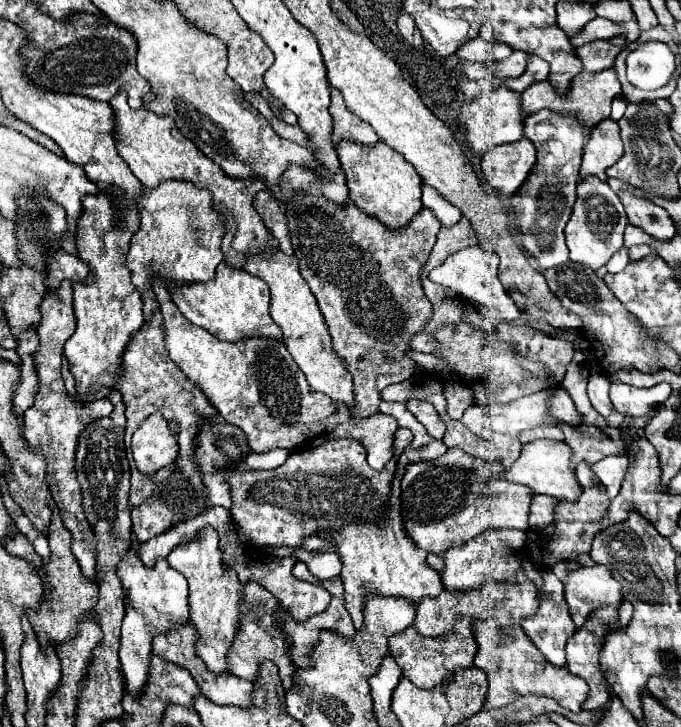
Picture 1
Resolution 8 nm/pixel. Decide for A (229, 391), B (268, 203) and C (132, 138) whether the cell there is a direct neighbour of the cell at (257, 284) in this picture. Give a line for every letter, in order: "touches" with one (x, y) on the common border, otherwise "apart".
A: touches (211, 332)
B: apart
C: touches (232, 266)

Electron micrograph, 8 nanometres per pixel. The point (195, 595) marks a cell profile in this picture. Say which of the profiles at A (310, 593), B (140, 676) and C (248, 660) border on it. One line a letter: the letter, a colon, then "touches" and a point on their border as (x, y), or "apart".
A: touches (235, 571)
B: touches (187, 584)
C: touches (236, 628)

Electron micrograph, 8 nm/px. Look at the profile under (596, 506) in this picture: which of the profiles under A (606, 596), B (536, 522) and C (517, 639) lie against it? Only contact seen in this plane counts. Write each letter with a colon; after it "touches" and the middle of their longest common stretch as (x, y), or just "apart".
A: apart
B: touches (553, 511)
C: apart

